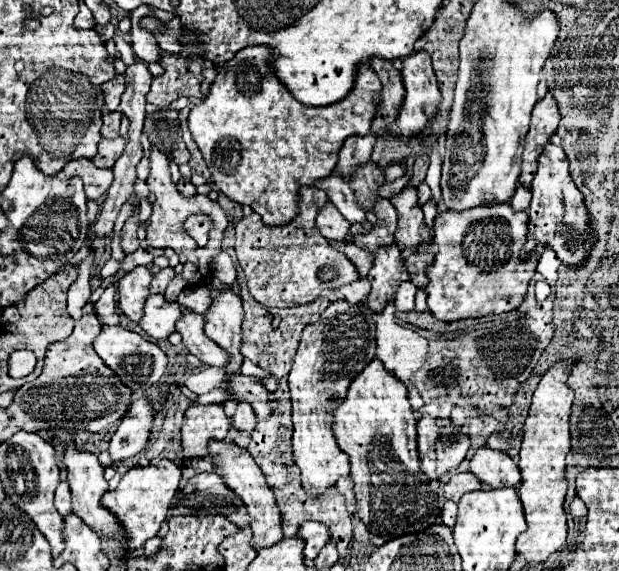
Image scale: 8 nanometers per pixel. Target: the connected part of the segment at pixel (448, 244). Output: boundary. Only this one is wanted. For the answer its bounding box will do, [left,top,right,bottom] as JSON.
[426,203,540,321]

